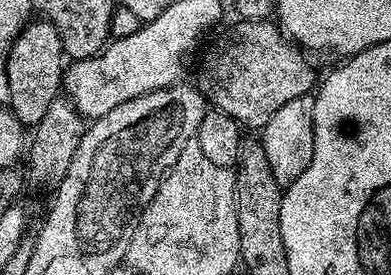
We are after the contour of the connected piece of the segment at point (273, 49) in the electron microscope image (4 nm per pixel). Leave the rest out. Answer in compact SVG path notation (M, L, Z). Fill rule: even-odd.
M241 20L224 31L206 51L201 74L195 80L196 88L212 108L231 115L246 130L260 131L290 99L314 92L315 77L313 81L313 65L305 58L308 56L272 20Z

